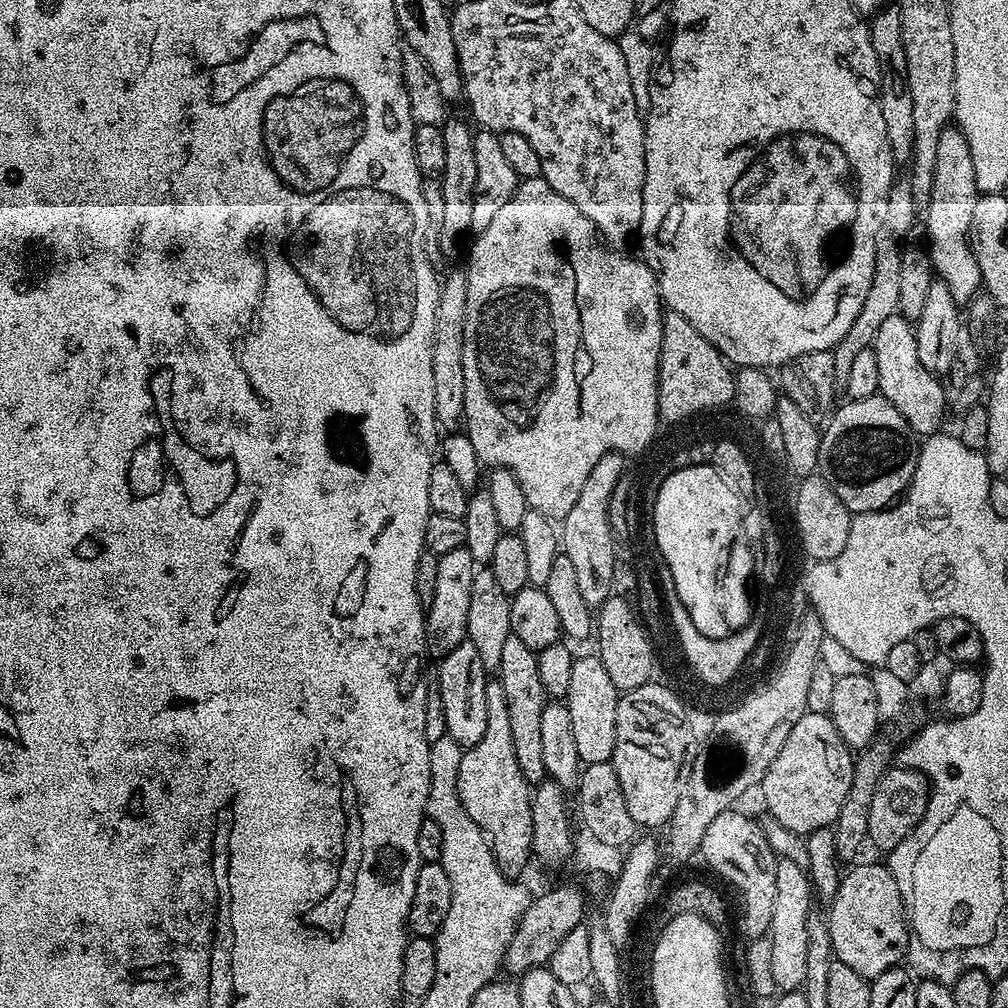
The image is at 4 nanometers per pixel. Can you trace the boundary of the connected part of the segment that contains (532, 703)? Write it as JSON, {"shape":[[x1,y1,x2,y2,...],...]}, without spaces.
{"shape":[[517,636,506,638,506,646,502,650,502,662,498,669,498,679,506,694,506,714,510,714,510,731,514,737,514,755,518,758,518,766,522,766,522,774,529,785,541,784,546,778,542,766,542,738,538,735,538,725,542,722,542,710,546,703,542,678,538,678,538,655,525,646]]}

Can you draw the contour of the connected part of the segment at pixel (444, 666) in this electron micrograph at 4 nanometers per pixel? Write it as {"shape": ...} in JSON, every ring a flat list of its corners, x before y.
{"shape":[[465,640,444,656,439,663,439,689,445,711,446,734,467,750,478,744,486,730,486,692,488,670,482,666,482,658,474,644]]}

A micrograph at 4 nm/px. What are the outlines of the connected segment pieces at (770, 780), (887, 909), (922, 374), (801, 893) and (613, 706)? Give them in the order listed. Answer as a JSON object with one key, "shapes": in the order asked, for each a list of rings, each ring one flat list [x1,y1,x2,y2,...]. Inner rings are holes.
{"shapes":[[[807,711,794,722,790,738,778,750,778,758,770,762,758,792,764,795,767,815,804,838,819,828,835,825,855,769,853,749,842,742,831,715]],[[883,863,859,864,841,875,837,893,827,905,826,917,833,957,846,962,846,966,870,982,907,957,910,929,904,897,898,890,898,882,894,882,892,871]],[[895,314,878,327,876,337,871,345,874,358,878,358,878,386,879,395,906,418,906,422,917,437,927,438,941,431,946,412,946,396,944,400,945,385,937,373,926,370,922,361,918,359,916,349,916,330,905,316]],[[777,859,774,870,774,918,768,935,772,937,772,973,780,992,795,992,806,978,806,922,814,908,813,886,805,868,786,859]],[[577,655,575,657,574,670,570,673,570,690,566,697,566,703,570,710,574,739,581,765,611,761,614,754,620,697,621,693,611,682,610,675,600,661,599,655]]]}

